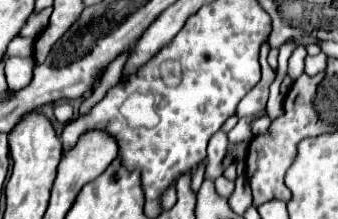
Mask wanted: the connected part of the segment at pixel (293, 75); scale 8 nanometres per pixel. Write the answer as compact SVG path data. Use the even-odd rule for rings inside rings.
M299 46L299 48L291 54L291 58L289 58L289 78L291 78L293 82L303 74L303 58L305 58L305 56L307 56L305 48Z

